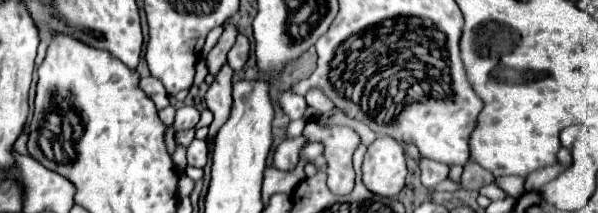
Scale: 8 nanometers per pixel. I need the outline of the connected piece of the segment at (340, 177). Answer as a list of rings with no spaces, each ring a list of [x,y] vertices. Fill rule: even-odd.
[[[318,120],[306,122],[302,136],[308,142],[320,142],[324,146],[330,192],[348,194],[354,188],[352,154],[360,144],[360,136],[348,126],[326,126]]]

